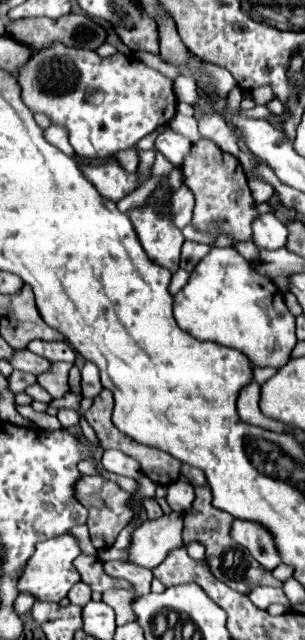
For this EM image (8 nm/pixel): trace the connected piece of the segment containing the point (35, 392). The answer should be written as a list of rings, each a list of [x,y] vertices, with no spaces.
[[[32,385],[32,387],[28,387],[26,393],[28,393],[34,401],[42,401],[42,403],[50,403],[50,401],[52,401],[52,397],[48,395],[48,391],[42,389],[40,385]]]

